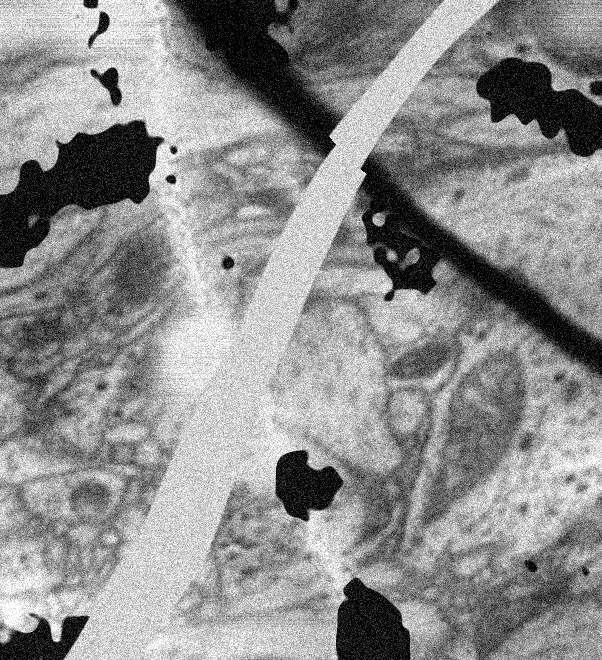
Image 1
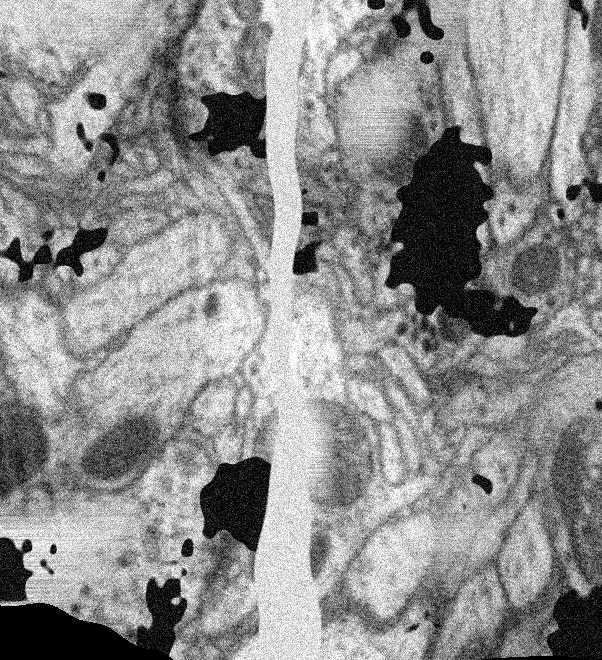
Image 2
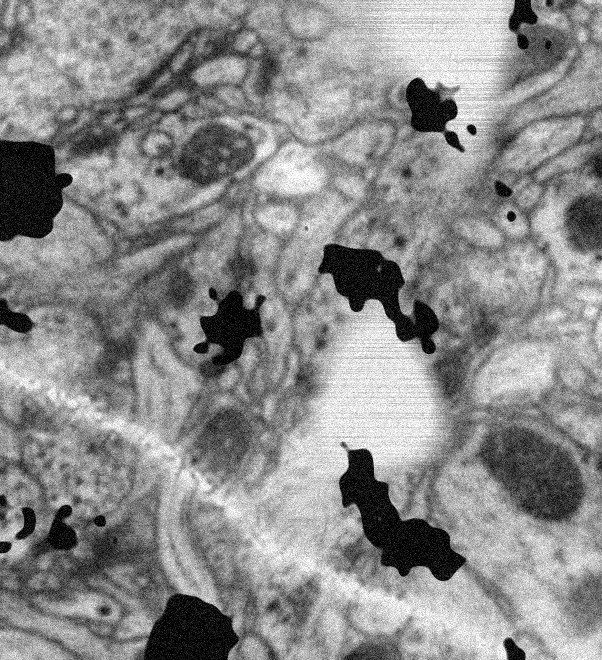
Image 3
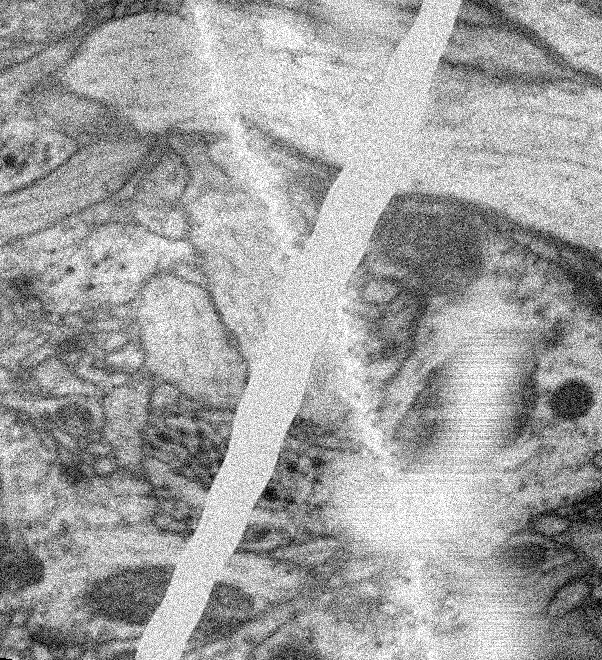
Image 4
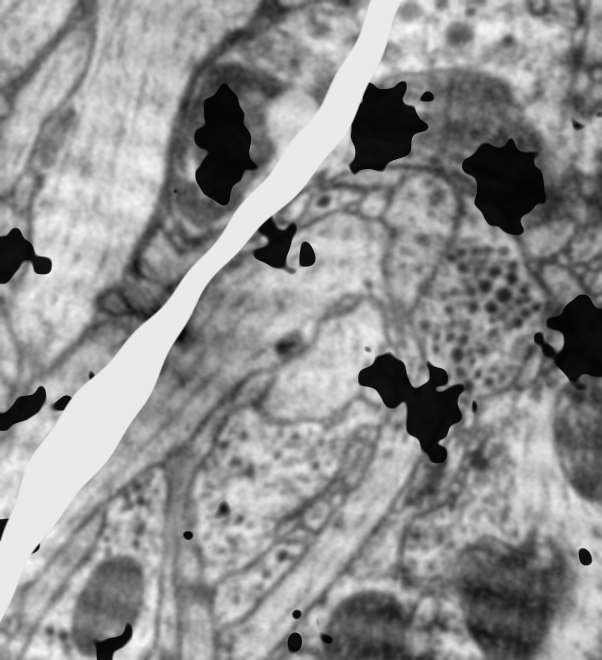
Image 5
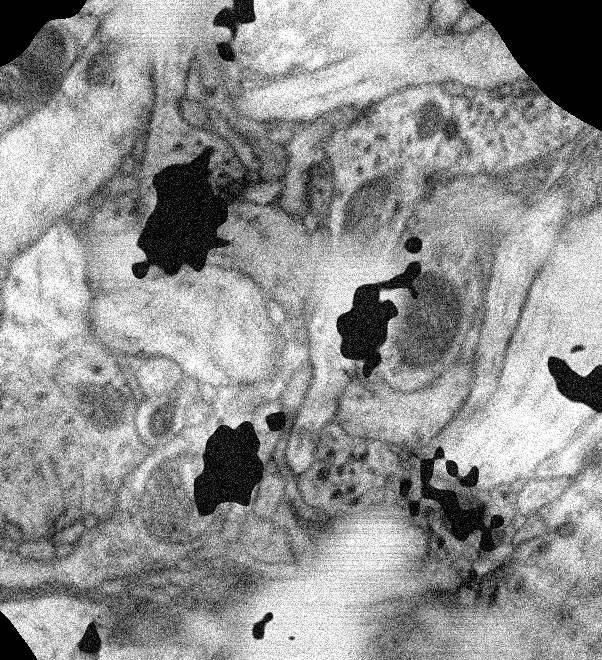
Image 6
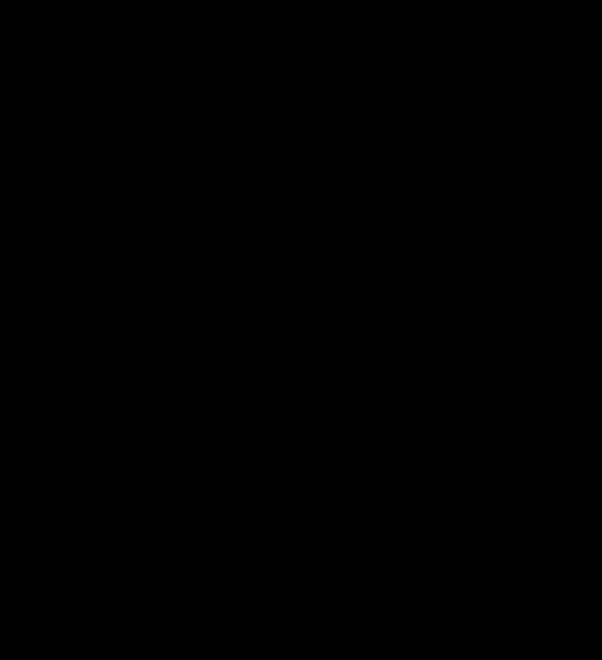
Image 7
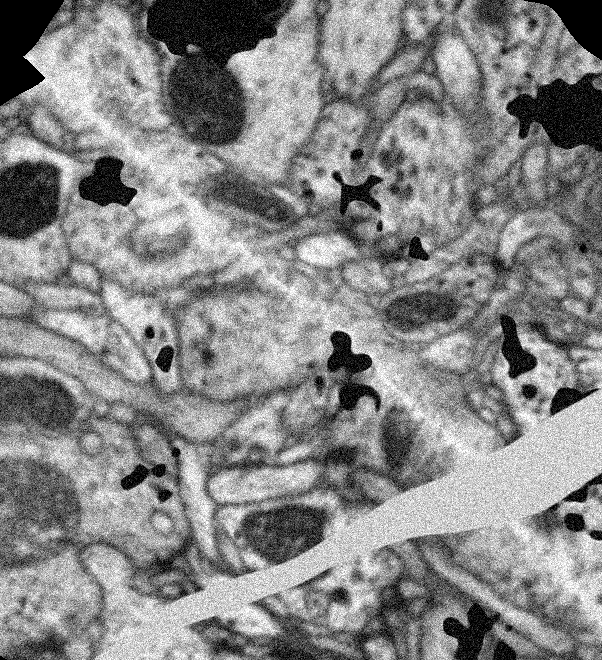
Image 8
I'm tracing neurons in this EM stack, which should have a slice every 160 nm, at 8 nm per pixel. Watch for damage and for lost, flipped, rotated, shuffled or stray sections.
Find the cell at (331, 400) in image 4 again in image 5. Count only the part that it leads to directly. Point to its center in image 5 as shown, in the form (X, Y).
(251, 314)

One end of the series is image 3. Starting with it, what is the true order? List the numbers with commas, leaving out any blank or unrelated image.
3, 8, 2, 6, 1, 4, 5

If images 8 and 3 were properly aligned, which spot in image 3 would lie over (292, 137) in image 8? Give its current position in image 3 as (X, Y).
(425, 481)

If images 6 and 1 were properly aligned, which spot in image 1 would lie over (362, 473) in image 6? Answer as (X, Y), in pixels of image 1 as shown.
(286, 159)

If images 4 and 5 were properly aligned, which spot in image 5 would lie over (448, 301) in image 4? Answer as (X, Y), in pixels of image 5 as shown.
(287, 129)

